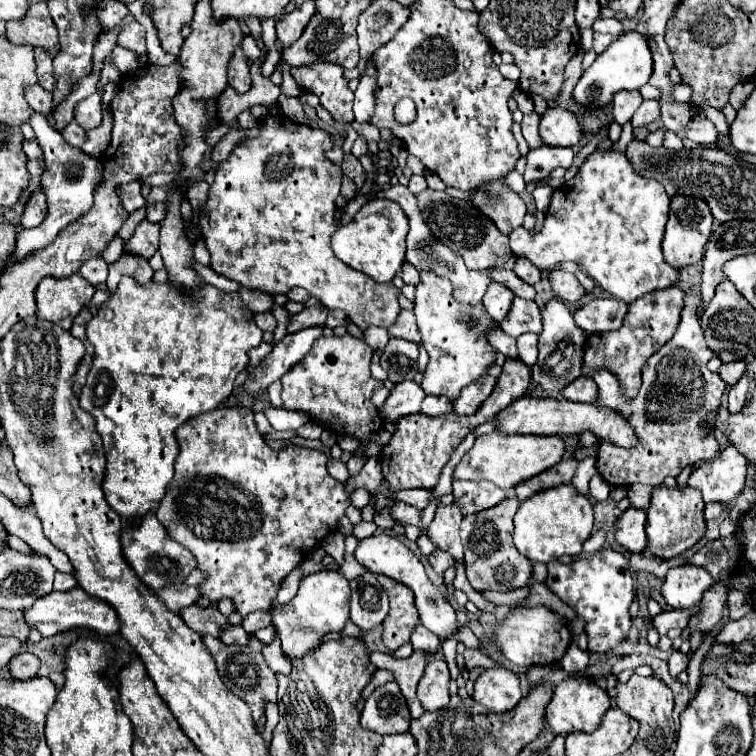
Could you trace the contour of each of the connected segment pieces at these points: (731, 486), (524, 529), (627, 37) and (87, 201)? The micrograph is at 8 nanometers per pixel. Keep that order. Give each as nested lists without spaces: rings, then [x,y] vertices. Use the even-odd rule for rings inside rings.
[[[733,445],[723,449],[717,459],[699,465],[691,477],[689,487],[703,493],[703,501],[733,501],[745,489],[747,457],[741,455]]]
[[[595,475],[589,481],[589,495],[579,493],[573,485],[559,485],[525,499],[515,513],[513,543],[517,551],[533,563],[549,563],[551,559],[557,559],[561,555],[579,555],[581,545],[591,535],[595,521],[595,503],[591,499],[605,501],[611,487],[601,475]]]
[[[623,31],[615,41],[609,45],[607,51],[599,53],[595,63],[583,73],[579,79],[573,97],[581,105],[591,105],[591,107],[605,107],[611,103],[613,93],[623,91],[623,89],[641,89],[653,73],[653,53],[649,47],[649,39],[639,33],[639,31]]]
[[[33,113],[29,117],[29,125],[33,127],[39,145],[43,149],[45,155],[45,173],[41,175],[41,187],[43,193],[47,195],[47,205],[49,205],[49,215],[47,219],[33,229],[19,229],[17,233],[17,249],[13,253],[13,261],[21,259],[23,255],[29,255],[33,251],[41,251],[43,247],[47,247],[49,243],[53,243],[53,239],[57,237],[57,233],[61,231],[61,227],[69,225],[71,221],[75,221],[77,217],[81,217],[85,211],[89,211],[89,207],[93,205],[93,189],[97,187],[97,183],[101,181],[103,175],[103,167],[97,159],[85,155],[83,151],[77,151],[75,147],[69,147],[61,133],[55,133],[55,129],[49,125],[47,115],[41,113]]]

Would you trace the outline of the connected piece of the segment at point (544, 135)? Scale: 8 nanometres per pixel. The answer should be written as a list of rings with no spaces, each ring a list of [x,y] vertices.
[[[547,109],[541,117],[539,133],[545,145],[553,147],[575,147],[583,137],[583,125],[577,115],[569,109]]]

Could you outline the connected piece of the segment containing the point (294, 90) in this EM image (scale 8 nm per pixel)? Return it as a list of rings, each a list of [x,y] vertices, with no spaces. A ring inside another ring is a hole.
[[[281,63],[281,69],[283,69],[283,85],[281,85],[283,95],[287,95],[287,97],[299,97],[301,95],[301,89],[297,87],[295,79],[289,75],[289,65],[287,63]]]

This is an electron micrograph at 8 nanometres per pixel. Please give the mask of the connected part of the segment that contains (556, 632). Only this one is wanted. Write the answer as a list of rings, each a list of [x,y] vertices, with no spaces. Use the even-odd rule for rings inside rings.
[[[523,607],[509,613],[503,625],[495,623],[495,645],[503,651],[503,655],[517,667],[529,665],[551,665],[557,663],[571,643],[571,633],[567,629],[567,621],[553,615],[545,607]]]

